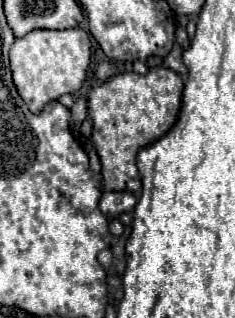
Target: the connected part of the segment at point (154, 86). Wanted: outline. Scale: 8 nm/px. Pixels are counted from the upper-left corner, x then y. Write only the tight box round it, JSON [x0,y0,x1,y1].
[87,66,183,194]

